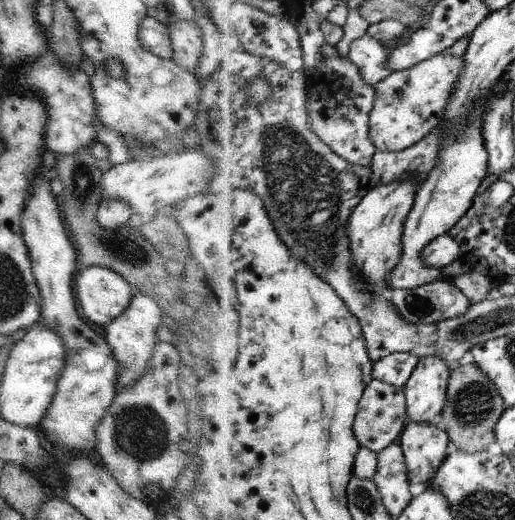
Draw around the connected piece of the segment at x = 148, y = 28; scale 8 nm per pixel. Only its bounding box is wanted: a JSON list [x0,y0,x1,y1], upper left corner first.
[138,16,173,60]

